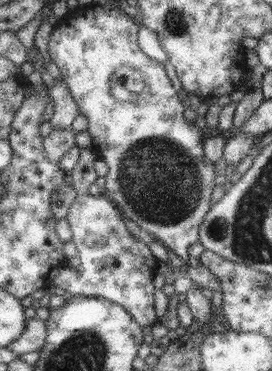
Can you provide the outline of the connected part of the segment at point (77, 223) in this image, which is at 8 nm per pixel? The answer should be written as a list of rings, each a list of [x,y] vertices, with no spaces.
[[[81,148],[77,163],[73,166],[73,181],[77,179],[75,173],[81,173],[81,181],[77,181],[77,185],[73,183],[73,190],[76,192],[75,200],[69,207],[65,215],[65,221],[69,224],[71,230],[71,240],[77,249],[76,257],[79,258],[78,269],[71,267],[59,268],[50,277],[49,287],[53,291],[67,292],[70,296],[85,296],[85,297],[98,297],[111,301],[111,303],[120,305],[126,313],[135,321],[137,326],[141,326],[144,331],[156,323],[154,301],[153,301],[153,283],[151,279],[154,274],[158,273],[161,269],[161,264],[158,259],[151,255],[151,251],[147,248],[147,238],[144,240],[137,240],[128,233],[123,221],[120,219],[120,212],[117,207],[102,193],[93,196],[87,192],[87,183],[89,186],[94,183],[96,174],[89,169],[89,167],[81,167],[85,165],[85,159],[95,159],[93,155],[93,148]]]

